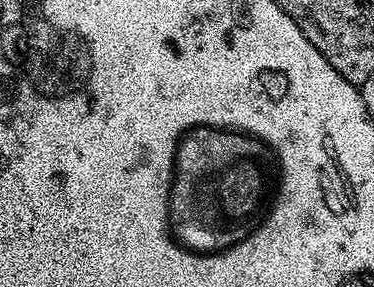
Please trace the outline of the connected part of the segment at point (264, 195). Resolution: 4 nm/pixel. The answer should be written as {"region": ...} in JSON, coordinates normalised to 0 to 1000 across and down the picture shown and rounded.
{"region":[[[599,415],[599,429],[503,429],[503,443],[481,443],[481,456],[471,456],[471,484],[460,484],[460,540],[449,540],[449,666],[439,666],[439,833],[449,833],[449,847],[481,875],[481,889],[513,889],[513,902],[599,902],[599,889],[620,889],[631,861],[652,861],[663,833],[684,833],[684,819],[717,791],[717,763],[738,749],[749,693],[759,693],[759,540],[749,540],[749,512],[738,512],[727,484],[706,484],[695,456],[674,456],[674,443],[642,443],[642,429],[610,429],[610,415]]]}

